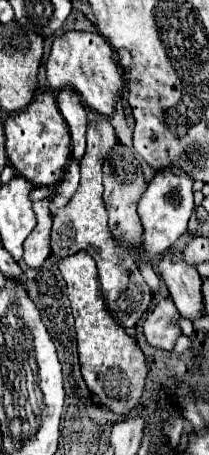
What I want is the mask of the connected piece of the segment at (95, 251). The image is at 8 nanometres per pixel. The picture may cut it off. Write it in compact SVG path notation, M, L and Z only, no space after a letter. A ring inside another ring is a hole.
M92 121L88 123L86 133L86 155L80 163L80 187L70 199L70 203L56 211L54 225L52 225L52 253L58 257L68 257L76 253L78 249L88 251L96 265L98 275L102 283L102 295L106 299L106 307L110 315L122 325L124 329L136 327L136 323L142 319L142 315L148 311L148 305L152 301L153 294L150 287L146 285L140 269L134 263L134 257L128 255L126 249L116 247L108 229L108 213L104 209L102 201L102 163L106 159L106 153L118 143L118 137L114 133L114 127L108 121Z

